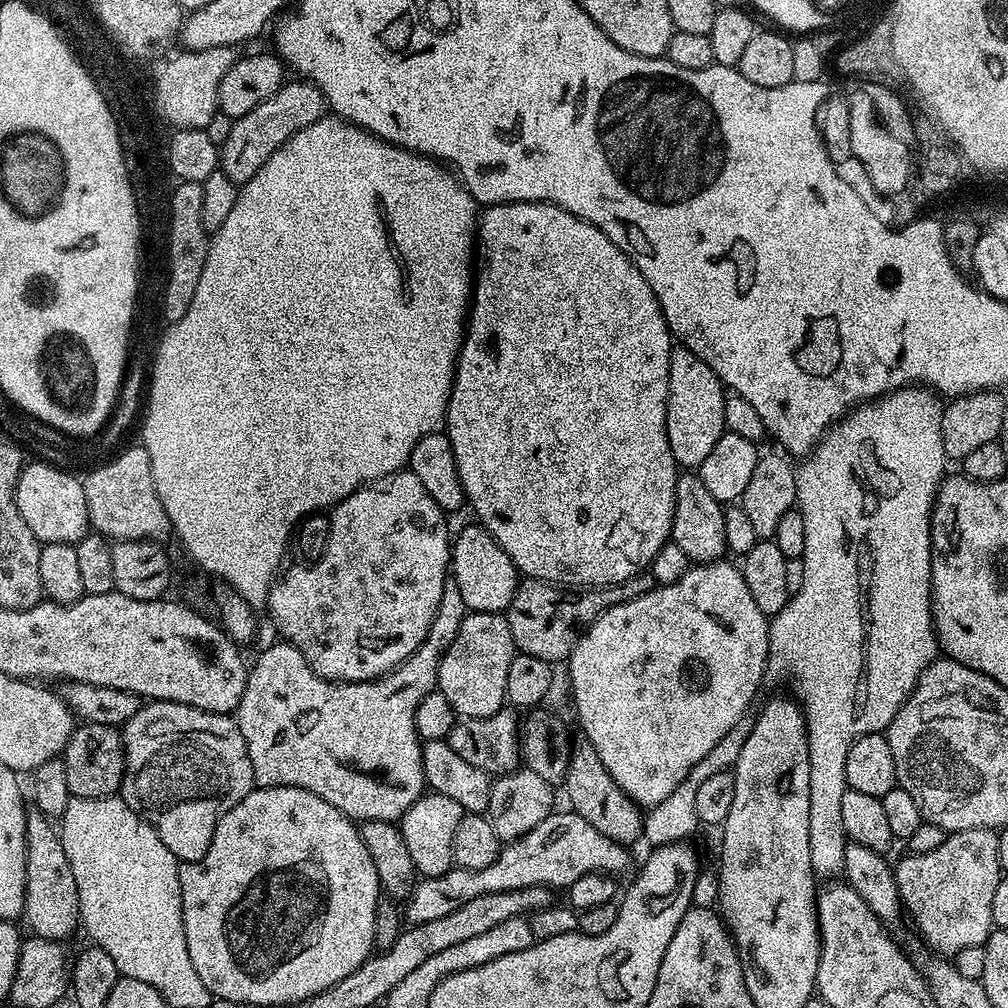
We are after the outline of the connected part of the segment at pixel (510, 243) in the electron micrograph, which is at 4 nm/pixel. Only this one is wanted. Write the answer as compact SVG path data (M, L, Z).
M519 200L513 204L493 204L485 207L478 216L478 264L480 272L474 276L474 291L470 296L470 311L466 317L464 340L460 344L460 356L456 360L456 373L452 379L452 389L448 399L448 415L446 417L446 434L450 438L450 446L454 450L454 462L458 466L458 478L464 487L464 499L467 507L476 511L475 519L481 528L485 528L506 550L506 554L514 562L517 573L534 580L547 580L549 584L557 586L607 586L620 584L626 578L636 576L651 565L652 560L662 550L662 546L669 543L672 534L672 519L674 518L674 490L678 465L674 454L670 450L670 442L666 434L666 406L668 405L668 375L670 374L670 354L674 347L674 337L668 329L666 318L662 314L662 306L650 290L650 282L646 282L644 275L634 266L634 262L622 249L614 246L602 230L598 230L590 222L562 210L557 204L546 204L538 200Z

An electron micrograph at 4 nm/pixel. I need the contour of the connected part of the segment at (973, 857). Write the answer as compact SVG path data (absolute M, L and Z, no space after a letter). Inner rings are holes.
M975 828L974 830L962 830L945 835L942 846L938 850L929 852L913 852L904 854L900 861L895 861L894 871L896 873L896 885L900 891L900 903L910 915L916 919L916 924L920 927L920 932L928 936L928 944L932 948L937 948L940 954L955 954L958 950L966 950L966 946L982 946L988 941L988 936L994 930L992 915L990 914L990 902L994 899L994 889L998 887L1001 878L1000 863L998 862L998 835L990 828Z

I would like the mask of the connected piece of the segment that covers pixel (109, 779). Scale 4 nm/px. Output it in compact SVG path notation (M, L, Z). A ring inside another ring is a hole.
M80 722L66 742L62 757L65 764L66 786L71 797L102 798L120 791L124 777L124 737L120 728Z

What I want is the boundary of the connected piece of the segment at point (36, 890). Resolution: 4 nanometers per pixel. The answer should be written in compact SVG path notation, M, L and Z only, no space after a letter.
M29 811L28 817L26 818L26 834L24 837L26 838L26 890L24 891L23 919L25 921L28 920L29 926L32 927L32 929L30 929L31 935L41 936L47 940L58 940L61 942L67 941L67 936L70 935L71 932L75 930L75 928L79 929L81 927L80 903L78 902L78 882L74 882L74 870L70 870L70 858L66 858L66 850L60 841L60 834L57 825L40 811Z

